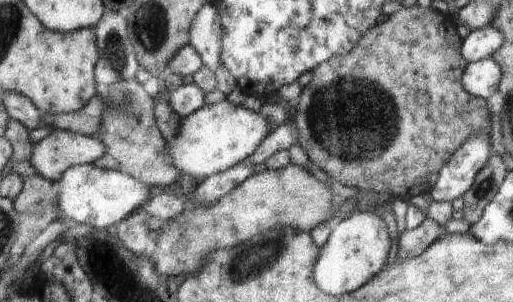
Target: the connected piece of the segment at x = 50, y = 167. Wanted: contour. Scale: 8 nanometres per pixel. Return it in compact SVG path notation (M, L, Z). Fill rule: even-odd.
M52 129L35 142L30 165L51 182L59 181L69 167L93 164L106 151L106 145L94 136Z

